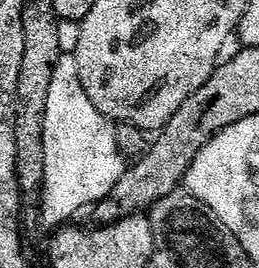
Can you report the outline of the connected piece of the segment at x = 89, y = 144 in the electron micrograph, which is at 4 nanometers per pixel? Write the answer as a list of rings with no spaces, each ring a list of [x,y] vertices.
[[[61,21],[58,28],[58,48],[60,49],[60,63],[56,65],[54,80],[50,80],[50,100],[46,100],[46,124],[44,125],[44,147],[46,148],[46,168],[44,169],[44,196],[38,211],[39,217],[44,217],[44,222],[51,228],[60,228],[71,223],[72,218],[79,210],[87,211],[106,196],[110,196],[110,188],[122,180],[126,169],[126,159],[120,151],[116,139],[116,126],[105,114],[98,112],[86,96],[82,88],[82,80],[78,76],[78,64],[75,55],[78,48],[80,23]]]

